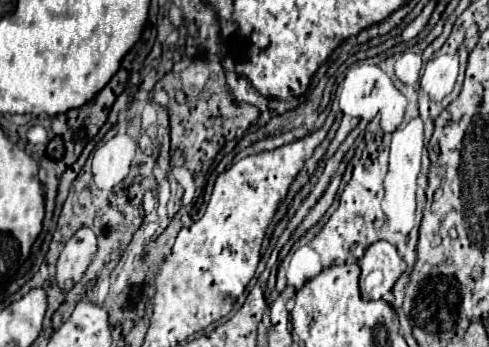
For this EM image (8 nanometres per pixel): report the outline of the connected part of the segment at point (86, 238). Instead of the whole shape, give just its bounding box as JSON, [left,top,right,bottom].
[57,227,97,291]

